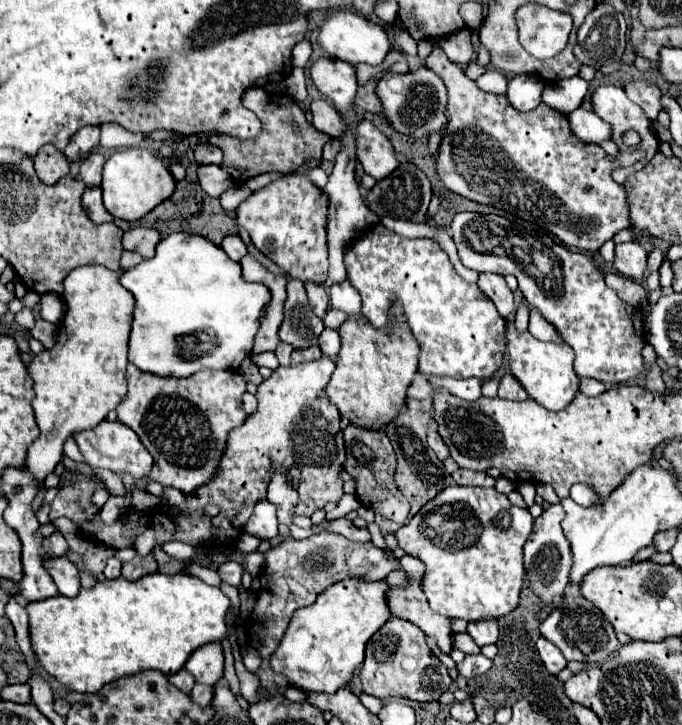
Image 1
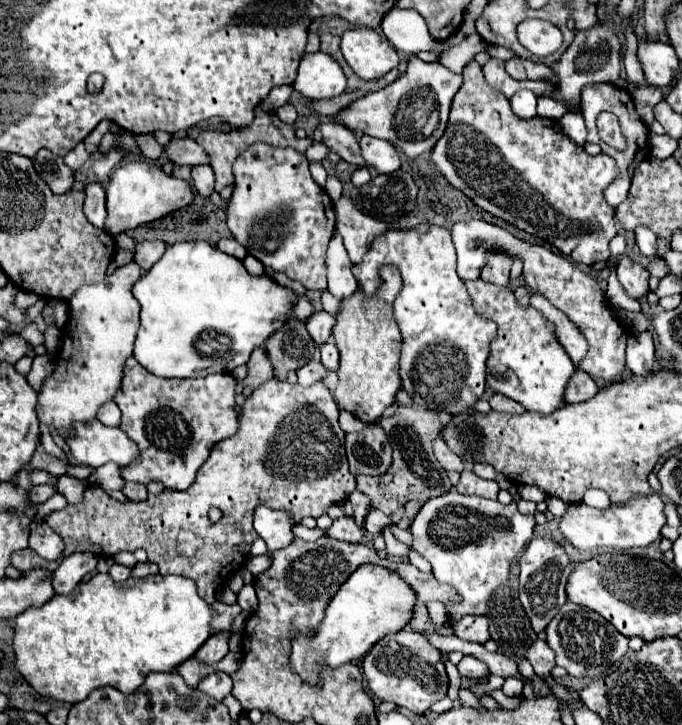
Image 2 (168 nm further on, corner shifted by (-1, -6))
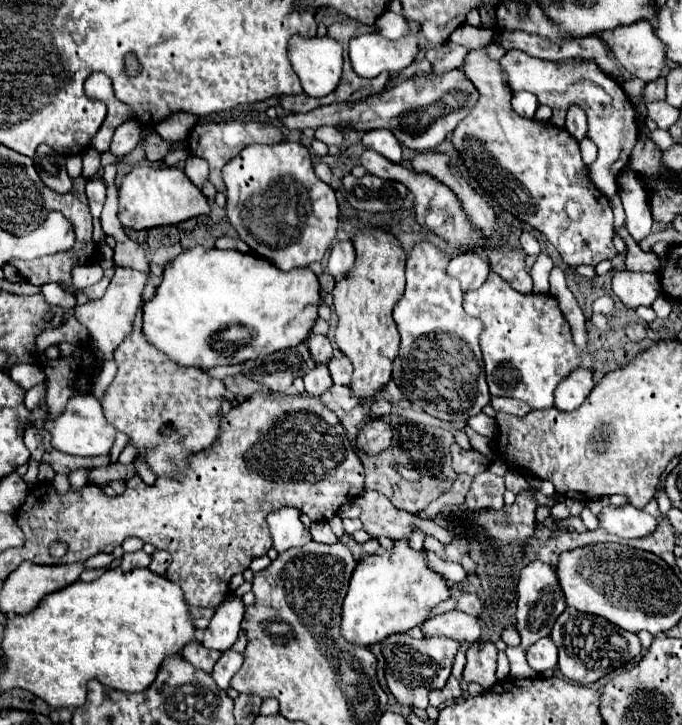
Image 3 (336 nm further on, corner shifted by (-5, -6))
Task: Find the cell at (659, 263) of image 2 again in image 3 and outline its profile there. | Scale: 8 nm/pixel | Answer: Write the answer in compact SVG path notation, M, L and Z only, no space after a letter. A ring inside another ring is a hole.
M623 227L617 229L617 233L621 235L621 239L627 245L627 257L625 257L625 269L627 271L649 271L649 273L657 273L661 269L661 263L657 259L655 253L643 253L639 249L639 245L631 239L629 231Z

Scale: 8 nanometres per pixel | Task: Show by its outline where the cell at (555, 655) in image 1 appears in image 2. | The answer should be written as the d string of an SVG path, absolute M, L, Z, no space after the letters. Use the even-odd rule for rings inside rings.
M543 639L531 643L531 649L527 651L527 659L535 669L535 675L539 677L551 675L551 669L555 667L555 653L549 649L549 645Z

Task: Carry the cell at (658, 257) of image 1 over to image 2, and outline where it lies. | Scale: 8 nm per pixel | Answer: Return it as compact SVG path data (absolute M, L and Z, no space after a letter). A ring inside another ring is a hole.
M637 227L635 229L635 239L637 239L637 245L639 245L639 249L641 249L641 253L645 257L649 257L649 259L657 257L657 251L659 251L659 247L657 247L657 235L651 229Z

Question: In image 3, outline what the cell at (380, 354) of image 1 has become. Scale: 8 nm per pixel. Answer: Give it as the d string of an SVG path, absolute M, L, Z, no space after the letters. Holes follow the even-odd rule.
M363 229L353 235L355 265L347 279L339 279L333 289L333 303L339 317L337 345L353 363L351 389L361 403L371 405L371 397L391 379L391 365L399 351L399 331L391 317L395 303L405 291L405 251L401 243L383 229Z

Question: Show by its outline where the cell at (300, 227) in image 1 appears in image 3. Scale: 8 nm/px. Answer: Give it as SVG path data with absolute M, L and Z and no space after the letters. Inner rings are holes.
M293 141L283 143L245 147L223 167L223 181L227 187L227 219L239 237L251 247L255 255L273 259L279 269L291 271L293 267L307 267L309 263L323 259L335 239L339 225L339 207L333 189L315 177L307 147Z

